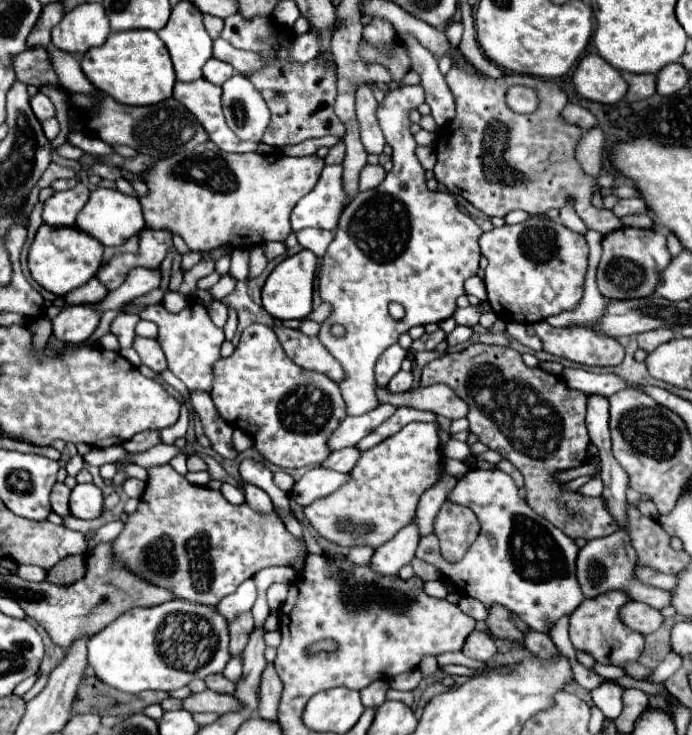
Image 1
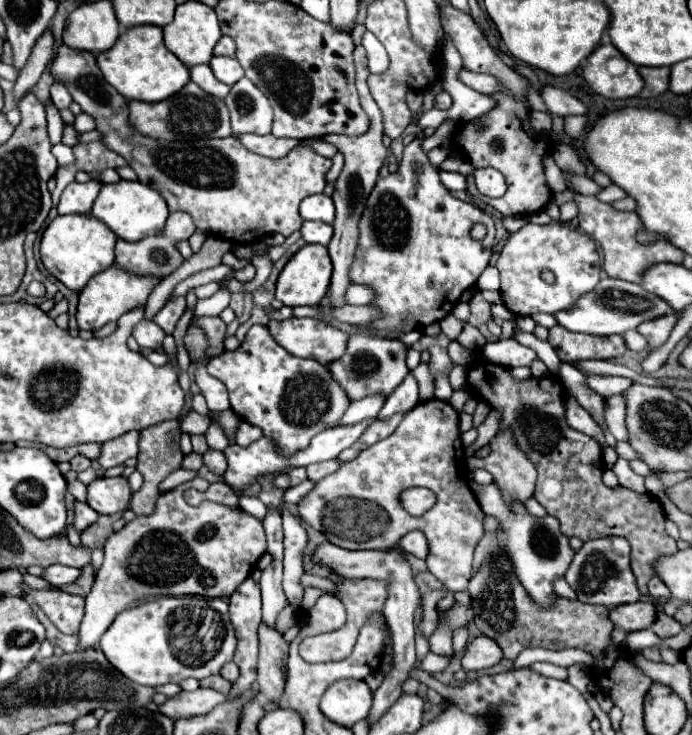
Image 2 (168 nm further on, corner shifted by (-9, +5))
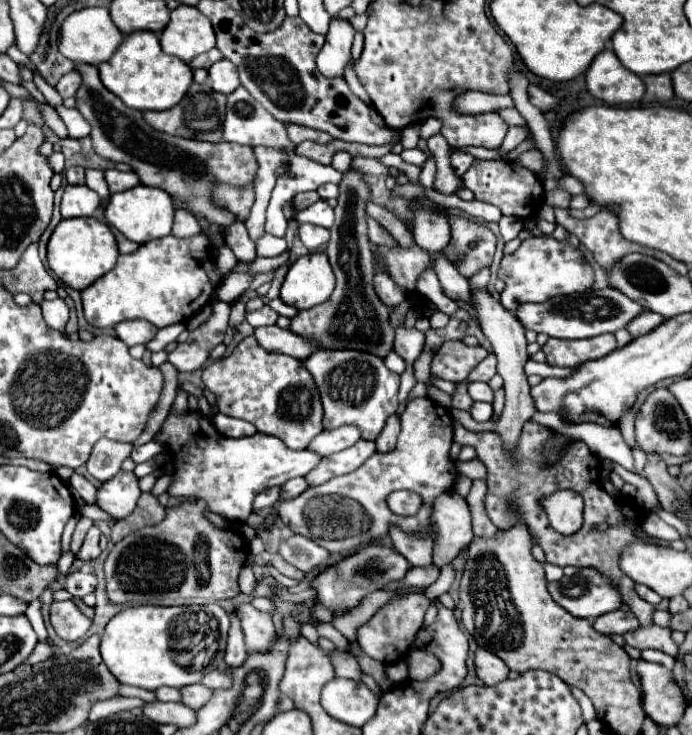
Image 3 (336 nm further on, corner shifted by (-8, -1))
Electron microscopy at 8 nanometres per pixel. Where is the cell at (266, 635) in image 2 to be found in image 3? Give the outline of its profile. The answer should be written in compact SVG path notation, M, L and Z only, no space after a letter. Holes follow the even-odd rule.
M241 604L235 608L241 624L243 624L243 634L245 634L245 644L249 652L263 652L271 648L279 638L275 624L269 614L255 610L251 604Z

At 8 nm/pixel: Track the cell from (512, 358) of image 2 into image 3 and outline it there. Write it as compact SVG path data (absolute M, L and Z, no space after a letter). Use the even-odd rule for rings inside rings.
M537 412L537 414L533 414L533 420L553 428L561 436L587 442L587 446L599 458L611 458L613 462L621 464L629 472L635 472L631 450L625 444L625 440L623 440L623 436L621 436L617 426L601 426L601 424L595 424L595 422L565 424L561 420L561 416L555 414L555 412Z

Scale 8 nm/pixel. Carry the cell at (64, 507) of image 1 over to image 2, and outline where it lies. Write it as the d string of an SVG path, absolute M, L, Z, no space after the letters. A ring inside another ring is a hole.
M76 502L76 510L74 510L74 528L76 528L78 532L82 532L82 530L86 530L88 526L92 526L96 520L98 520L98 514L96 514L88 504Z

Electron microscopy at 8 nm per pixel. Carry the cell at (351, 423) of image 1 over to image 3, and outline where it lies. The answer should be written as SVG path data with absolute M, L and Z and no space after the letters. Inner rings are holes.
M189 412L185 416L167 416L157 440L165 442L171 448L171 452L175 454L175 480L169 486L171 496L201 498L209 504L211 512L221 514L229 520L241 520L241 522L245 522L247 516L251 514L253 500L259 492L263 492L265 488L271 488L271 486L283 486L291 478L305 476L321 462L321 454L317 454L309 448L307 450L291 450L279 438L267 436L261 432L257 432L251 438L239 438L239 440L225 438L215 430L211 420L207 420L205 416L201 416L197 412Z

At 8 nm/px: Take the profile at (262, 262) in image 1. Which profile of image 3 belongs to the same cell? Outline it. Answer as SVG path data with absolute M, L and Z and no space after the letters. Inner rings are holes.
M231 272L231 274L227 274L227 276L221 280L221 284L217 286L217 296L219 296L219 300L223 300L223 302L229 304L229 302L233 302L235 298L239 298L245 290L249 290L251 282L253 282L253 276L251 276L251 274Z

